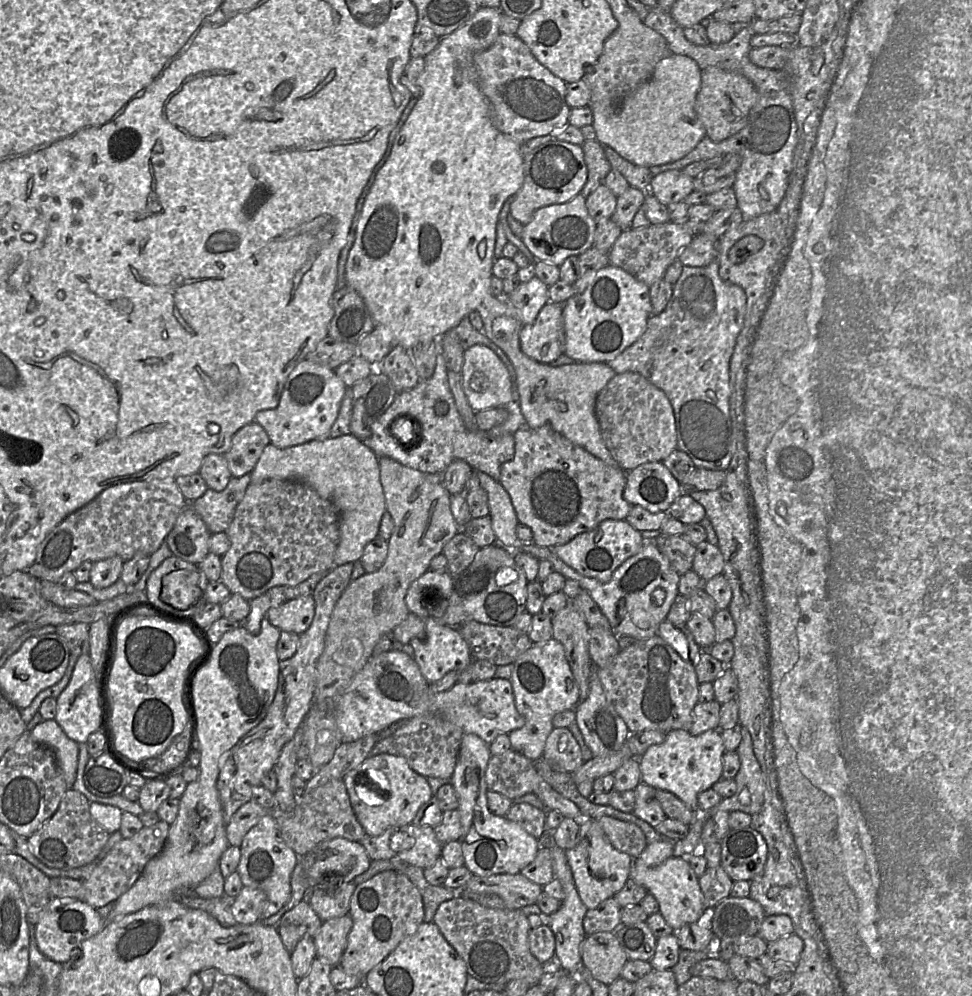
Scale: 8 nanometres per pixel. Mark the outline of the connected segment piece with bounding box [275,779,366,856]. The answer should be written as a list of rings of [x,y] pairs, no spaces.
[[[343,779],[331,780],[315,788],[309,794],[304,794],[297,799],[297,804],[290,812],[275,812],[275,821],[279,836],[298,856],[304,856],[318,844],[334,838],[345,838],[350,841],[360,842],[366,834],[351,807],[350,799]]]

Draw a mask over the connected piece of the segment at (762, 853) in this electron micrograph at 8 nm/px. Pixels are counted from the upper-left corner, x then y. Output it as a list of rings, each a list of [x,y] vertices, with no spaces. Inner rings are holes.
[[[753,826],[730,829],[721,840],[721,866],[735,882],[751,881],[767,860],[767,844]]]

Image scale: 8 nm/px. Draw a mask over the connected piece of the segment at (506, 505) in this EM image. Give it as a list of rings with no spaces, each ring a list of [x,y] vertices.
[[[477,472],[477,475],[480,487],[487,494],[489,516],[496,535],[496,543],[508,551],[518,551],[519,540],[516,528],[519,522],[509,494],[499,481],[489,475],[483,472]]]

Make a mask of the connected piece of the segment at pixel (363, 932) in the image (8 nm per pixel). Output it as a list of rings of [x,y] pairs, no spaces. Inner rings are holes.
[[[385,870],[356,886],[350,902],[349,915],[353,926],[337,966],[350,975],[365,978],[369,971],[389,956],[404,939],[415,934],[424,922],[424,904],[420,891],[405,874],[395,870]]]

